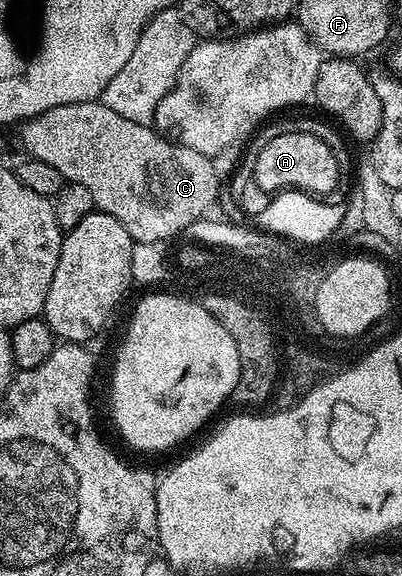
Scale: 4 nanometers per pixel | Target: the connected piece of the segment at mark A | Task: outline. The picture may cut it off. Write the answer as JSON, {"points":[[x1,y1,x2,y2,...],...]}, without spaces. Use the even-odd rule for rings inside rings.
{"points":[[276,132,255,154,250,163,257,185,265,188,265,192,274,195,285,190,310,192,315,196,331,196,339,186,340,159,325,144,325,140,317,140,317,136,309,136,309,132]]}

